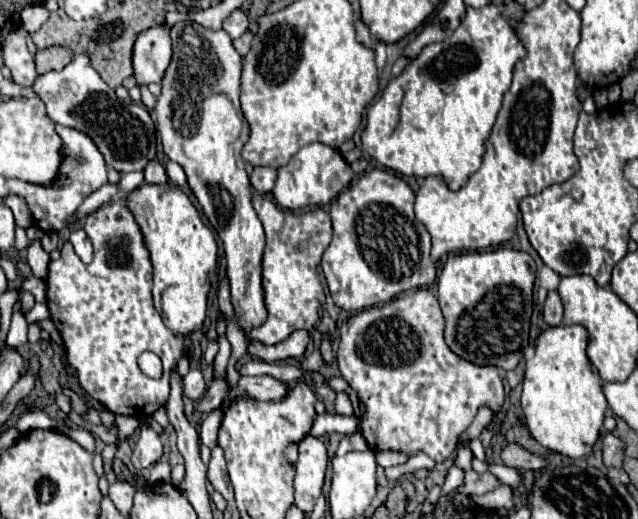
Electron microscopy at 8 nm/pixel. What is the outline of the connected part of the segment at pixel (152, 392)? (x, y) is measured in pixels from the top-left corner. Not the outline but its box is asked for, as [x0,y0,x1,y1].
[47,196,195,416]

